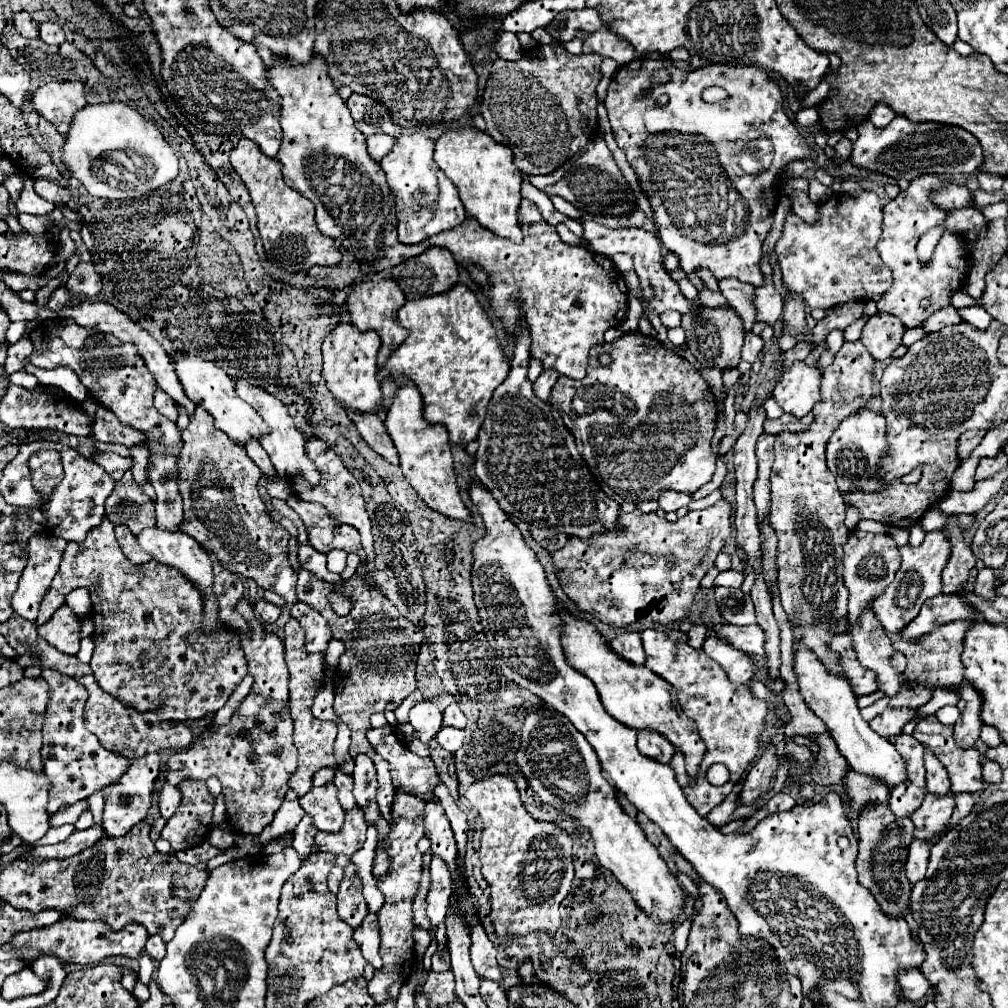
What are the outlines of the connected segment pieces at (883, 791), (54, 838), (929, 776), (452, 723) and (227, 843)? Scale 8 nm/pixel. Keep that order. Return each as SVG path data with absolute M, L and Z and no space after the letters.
M848 769L844 777L844 793L848 795L848 805L854 813L860 813L864 805L868 803L888 803L890 801L890 789L884 781L878 781L874 777L862 775L854 769Z
M64 825L64 827L54 827L50 829L40 841L38 845L54 845L54 843L60 843L60 841L66 841L70 835L74 833L74 825Z
M926 749L926 755L924 755L924 761L926 761L926 781L928 781L928 791L938 795L938 797L944 797L950 793L950 781L948 781L948 773L946 769L940 765L940 761L936 761L934 753L930 749Z
M452 703L452 705L448 705L448 707L444 709L444 725L446 725L446 727L458 727L458 729L464 729L466 717L464 717L464 713L460 711L458 703Z
M212 829L210 831L210 843L218 849L230 849L234 845L234 835L224 829Z

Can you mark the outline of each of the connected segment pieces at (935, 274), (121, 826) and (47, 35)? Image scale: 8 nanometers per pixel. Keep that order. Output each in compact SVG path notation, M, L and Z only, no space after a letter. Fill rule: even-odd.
M932 175L918 177L916 181L910 183L906 191L900 191L900 195L894 201L890 201L884 209L882 237L876 245L876 251L882 257L884 265L888 265L892 271L892 287L882 295L882 299L876 305L880 313L898 317L906 329L920 325L924 317L930 317L934 311L950 305L952 293L960 291L964 283L962 279L966 277L968 267L970 267L970 261L964 257L964 249L966 249L964 239L950 231L944 231L944 235L940 237L934 259L928 263L928 267L920 267L920 263L916 261L918 239L928 229L942 225L948 215L948 211L934 207L934 203L930 201L930 191L946 187L946 185L948 183L944 183L940 177L932 177ZM922 299L930 299L930 305L926 309L920 307Z
M146 753L140 759L130 761L128 769L108 787L102 789L104 795L104 831L110 837L124 837L136 823L140 823L152 805L152 793L154 793L154 783L160 775L160 757L158 753Z
M42 23L40 25L40 39L48 45L58 45L64 41L64 31L58 23Z

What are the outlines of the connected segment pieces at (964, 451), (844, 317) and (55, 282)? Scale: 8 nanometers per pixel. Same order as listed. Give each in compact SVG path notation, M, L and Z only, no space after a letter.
M974 429L974 431L968 431L968 433L964 433L964 435L960 437L960 441L958 441L960 461L962 461L964 457L968 457L968 453L980 445L980 441L984 439L984 435L986 435L986 429Z
M850 301L848 305L838 305L836 309L830 309L828 317L822 319L822 321L818 321L818 325L814 327L816 345L820 345L822 339L830 331L834 331L834 329L846 329L856 319L860 319L862 317L862 307L864 307L864 301Z
M64 271L60 277L52 278L47 285L35 292L35 303L38 306L46 305L54 289L56 289L62 281L66 281L66 279L68 279L68 273L66 273L66 271Z

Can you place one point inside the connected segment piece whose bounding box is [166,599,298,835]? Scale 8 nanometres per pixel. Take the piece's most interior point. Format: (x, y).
(254, 761)

